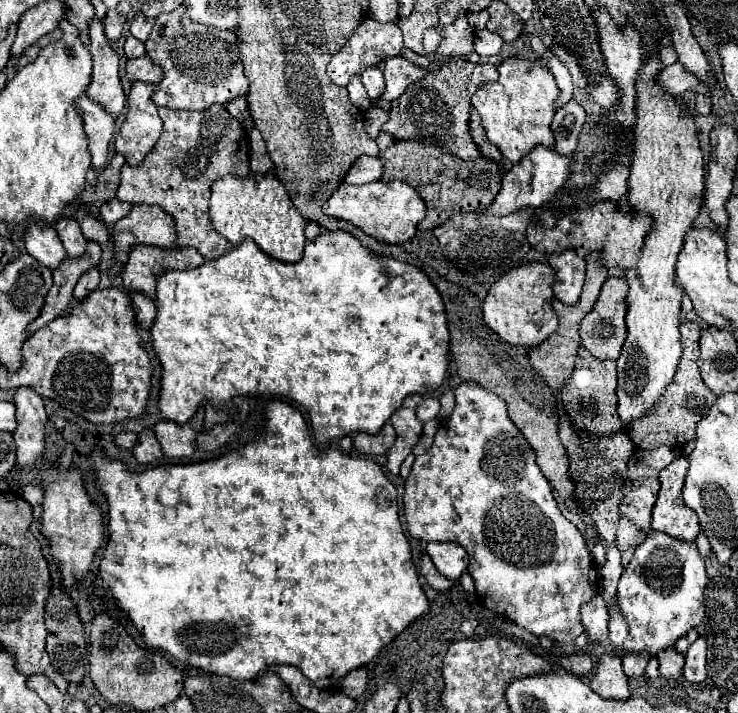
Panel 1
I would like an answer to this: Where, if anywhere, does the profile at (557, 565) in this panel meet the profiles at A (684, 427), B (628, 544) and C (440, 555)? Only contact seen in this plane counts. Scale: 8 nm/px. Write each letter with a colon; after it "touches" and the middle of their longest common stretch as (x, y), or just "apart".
A: apart
B: apart
C: touches (456, 543)

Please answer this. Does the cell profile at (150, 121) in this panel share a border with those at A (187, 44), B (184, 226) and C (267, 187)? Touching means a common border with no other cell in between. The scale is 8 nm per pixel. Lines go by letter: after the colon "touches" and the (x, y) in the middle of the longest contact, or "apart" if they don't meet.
A: touches (152, 96)
B: touches (154, 144)
C: apart

